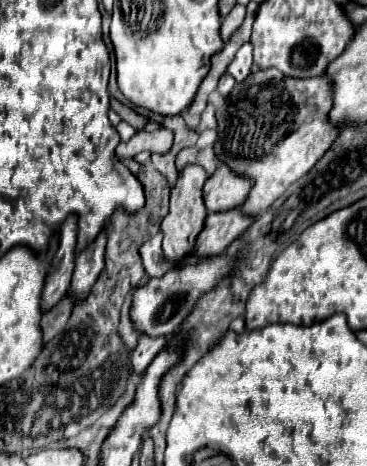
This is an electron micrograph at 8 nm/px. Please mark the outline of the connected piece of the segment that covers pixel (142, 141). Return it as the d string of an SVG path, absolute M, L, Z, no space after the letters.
M159 128L155 132L143 132L139 130L129 142L121 142L117 146L117 158L123 160L123 158L133 158L135 154L143 152L143 150L149 150L149 152L167 152L173 144L173 132L171 130L165 130L165 128Z

